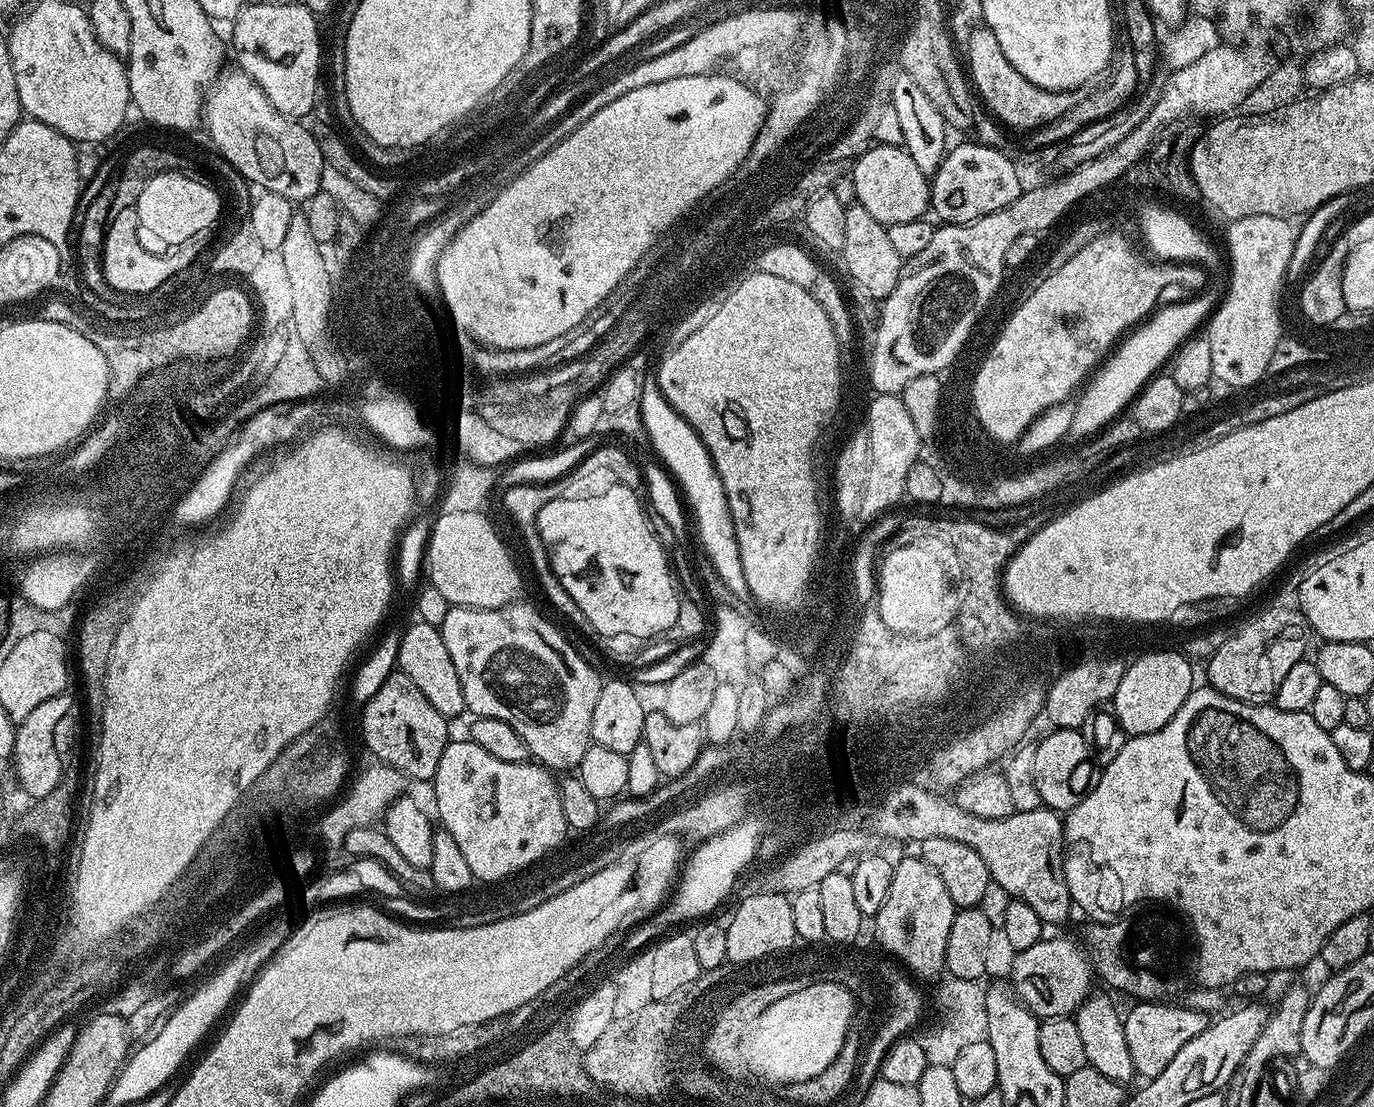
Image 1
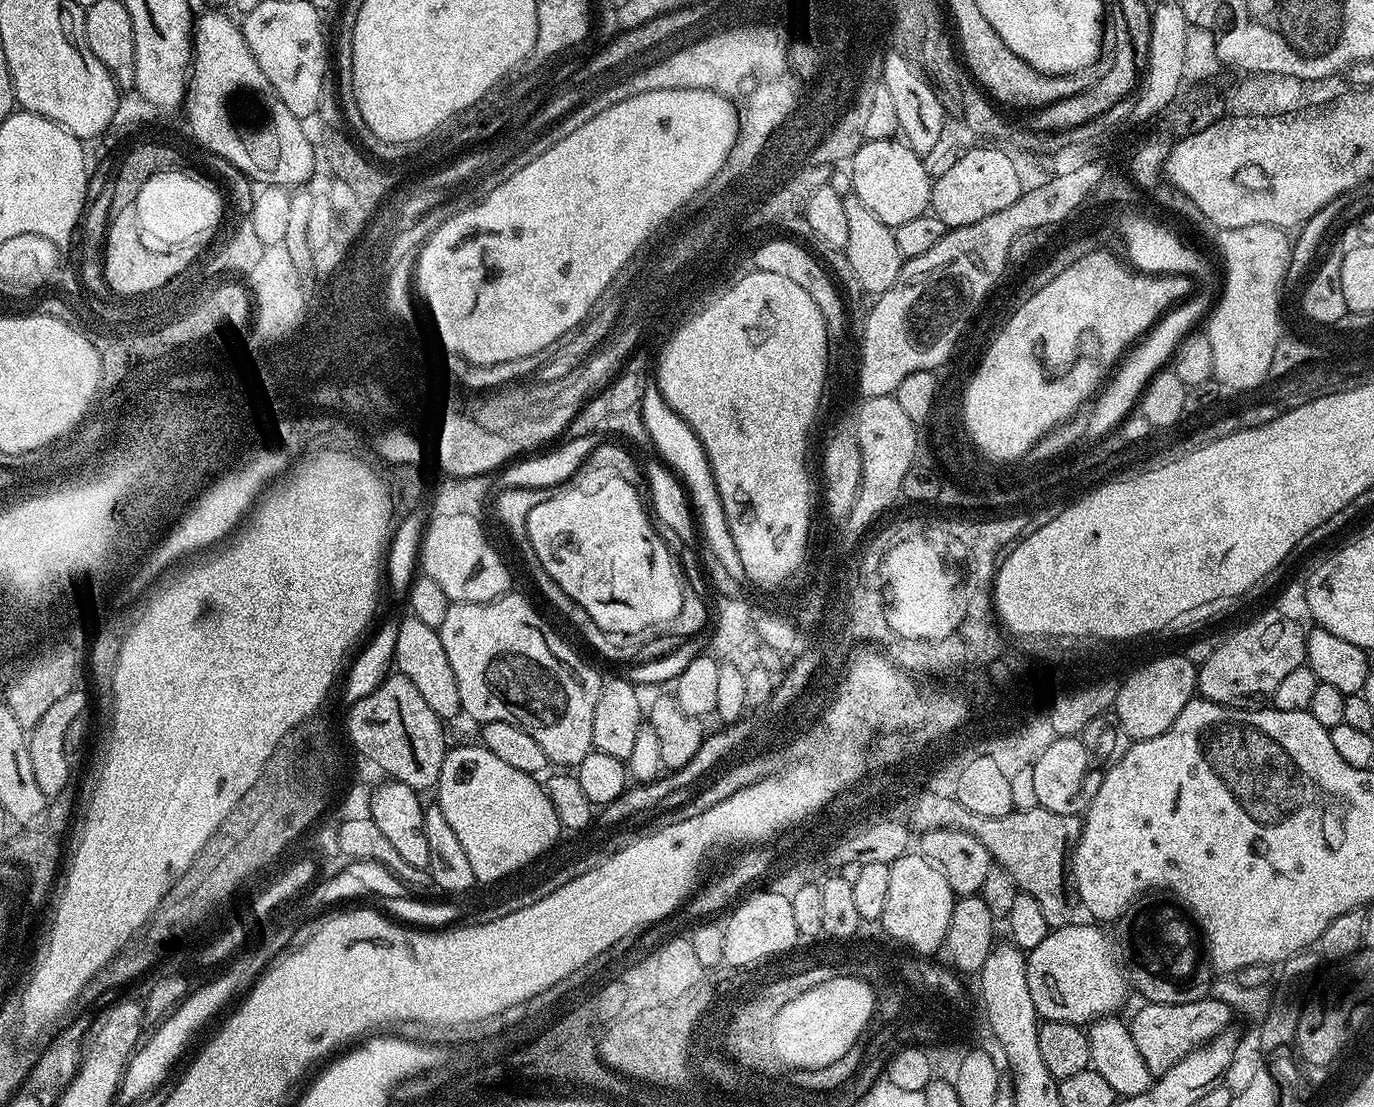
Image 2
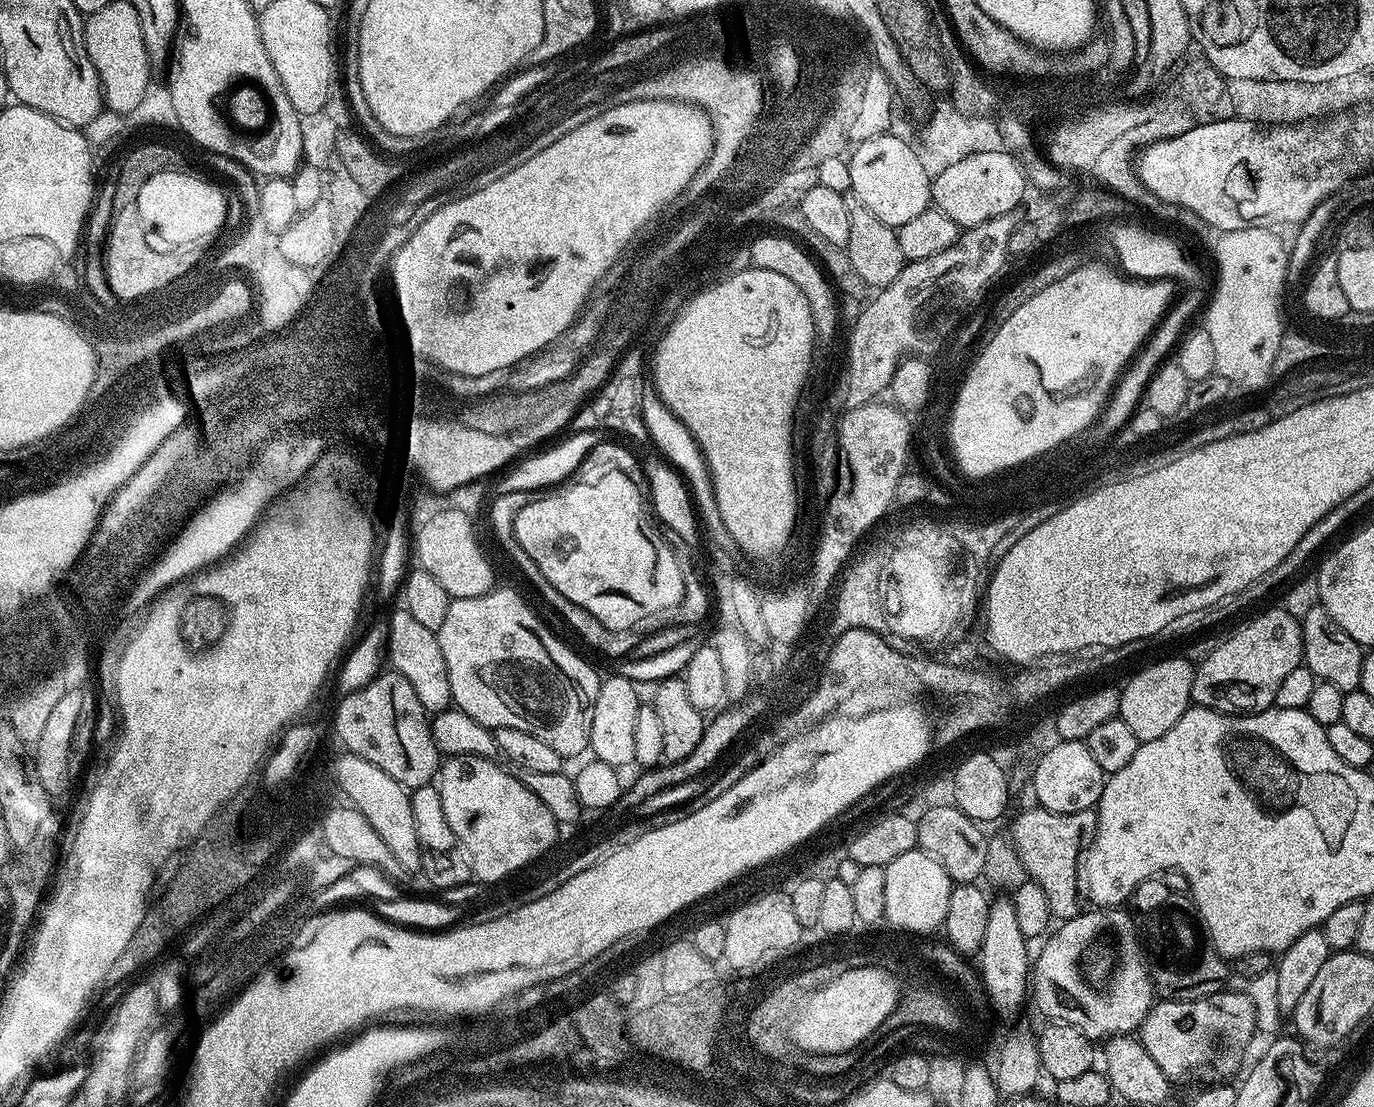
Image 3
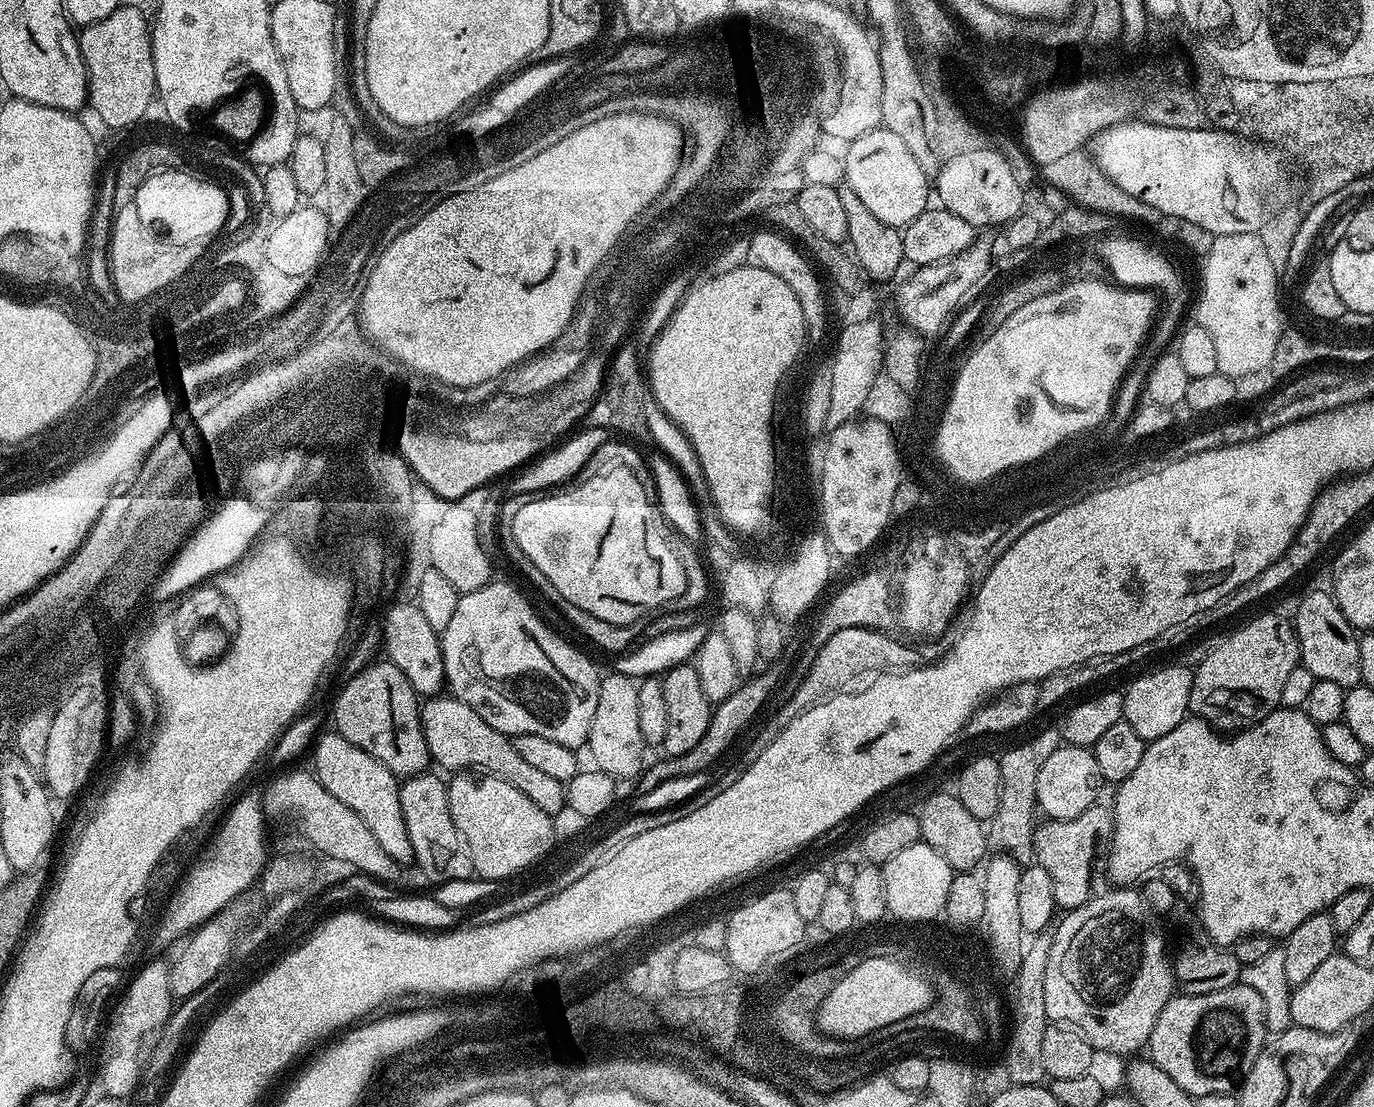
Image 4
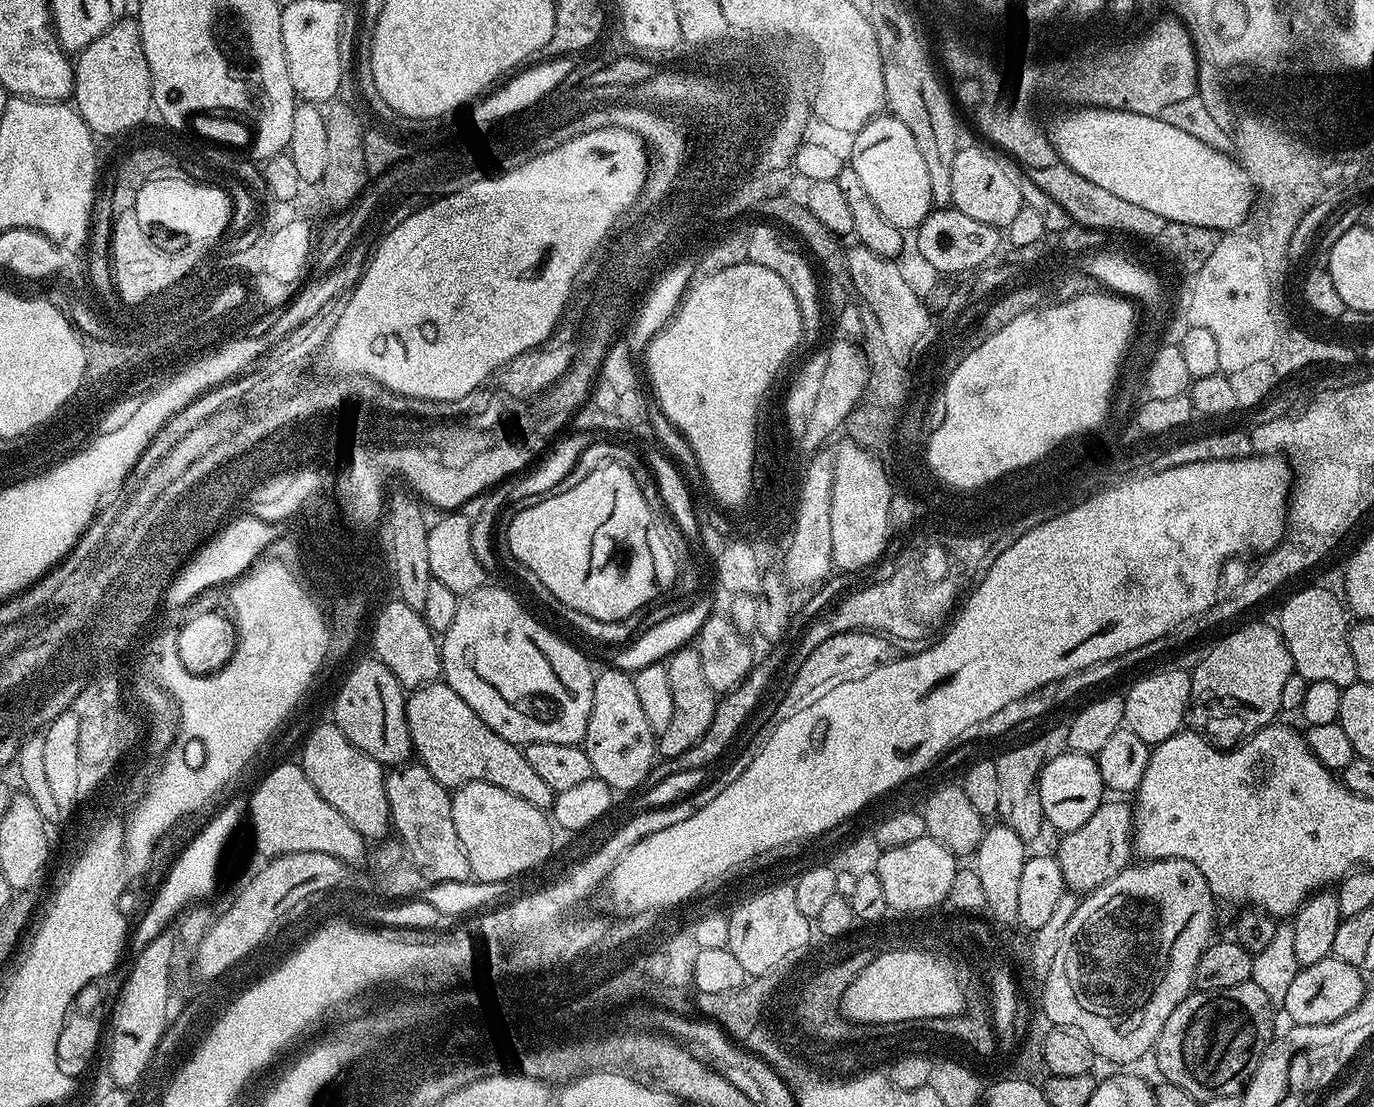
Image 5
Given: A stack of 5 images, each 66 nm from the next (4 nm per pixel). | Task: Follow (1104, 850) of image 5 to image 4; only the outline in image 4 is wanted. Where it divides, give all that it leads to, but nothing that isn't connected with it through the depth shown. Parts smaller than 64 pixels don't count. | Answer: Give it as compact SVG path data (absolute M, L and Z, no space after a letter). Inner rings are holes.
M1100 802L1092 804L1073 820L1045 819L1044 825L1041 823L1035 829L1033 834L1035 863L1042 865L1046 874L1050 874L1057 909L1081 908L1093 895L1092 863L1096 860L1096 851L1100 847L1103 849L1111 841L1114 827L1111 807L1103 808L1102 804Z

